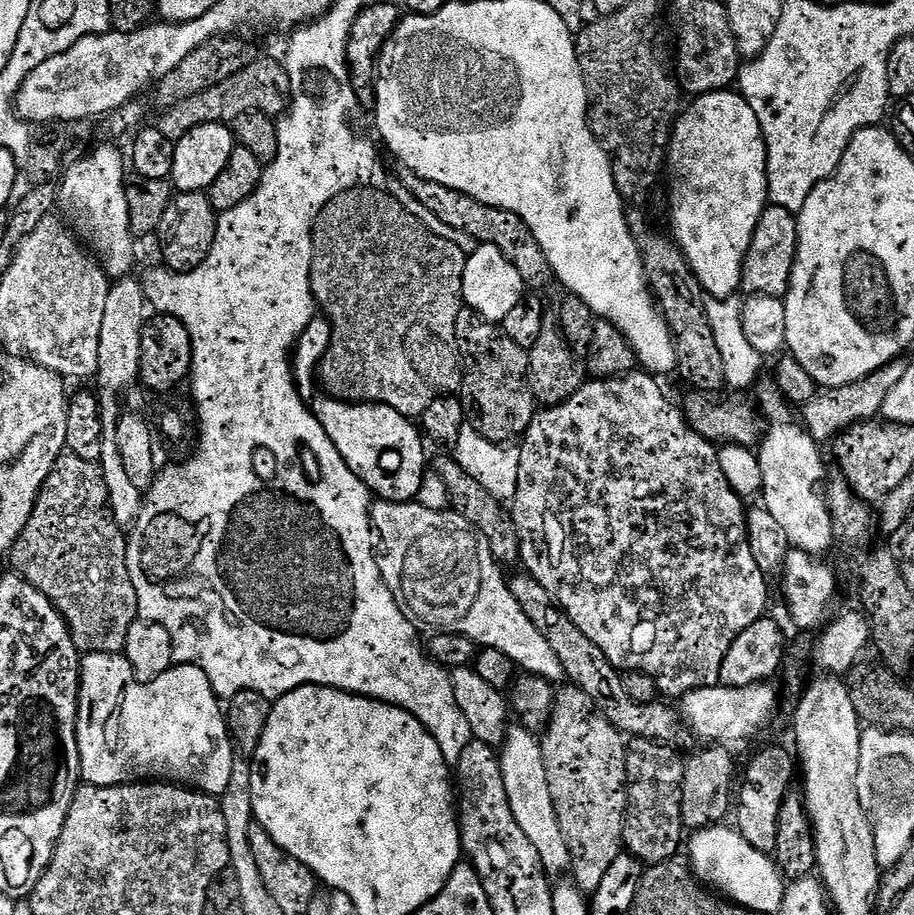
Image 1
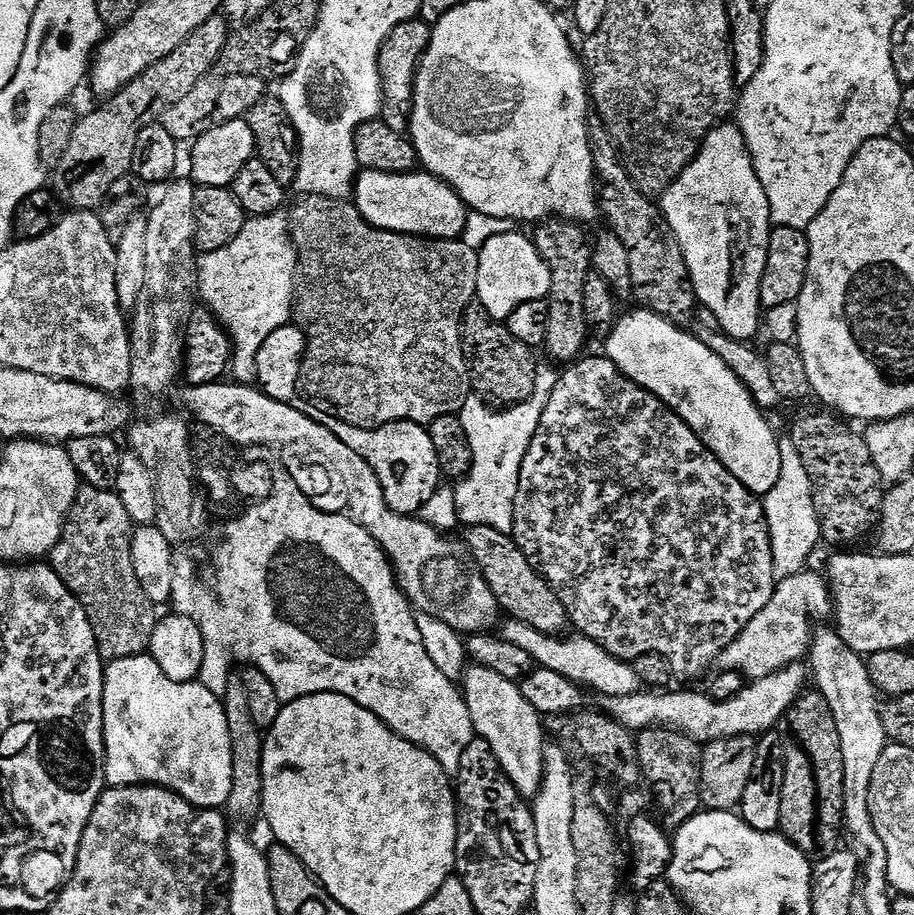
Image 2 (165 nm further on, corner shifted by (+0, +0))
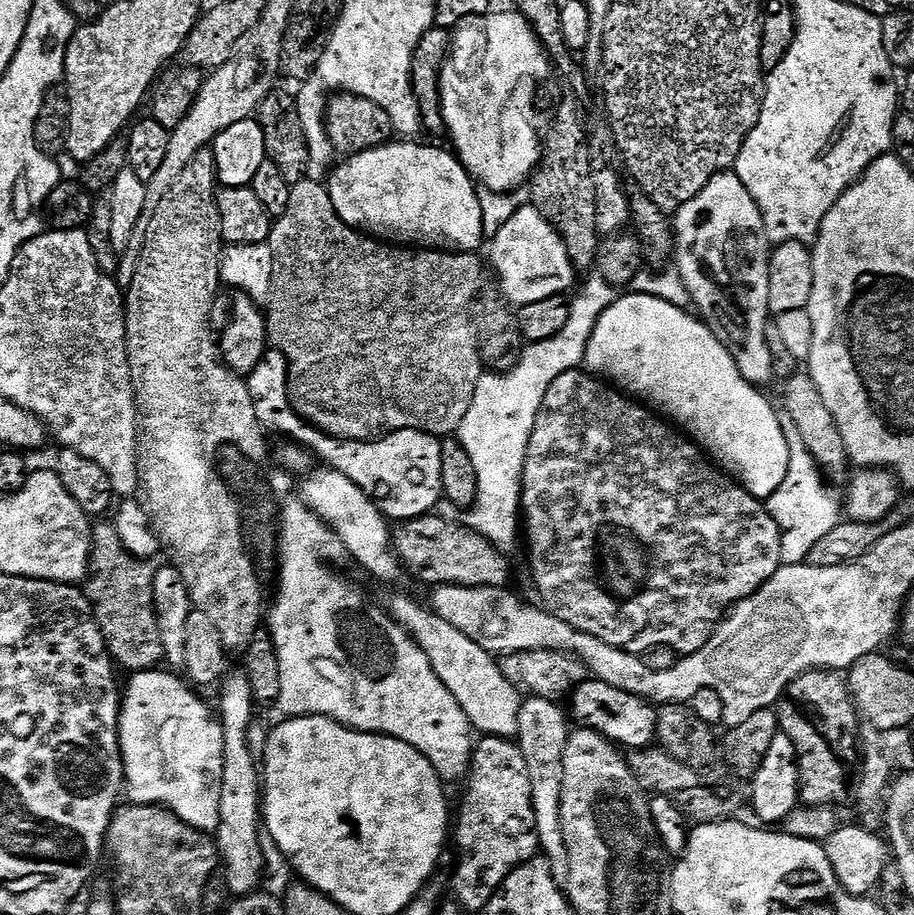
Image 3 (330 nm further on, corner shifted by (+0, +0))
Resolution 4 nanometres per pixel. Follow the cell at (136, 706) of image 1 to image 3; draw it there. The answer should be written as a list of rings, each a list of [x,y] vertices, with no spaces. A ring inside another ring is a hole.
[[[153,670],[133,672],[127,677],[128,689],[123,689],[120,706],[120,756],[124,760],[126,796],[133,804],[155,804],[168,808],[182,822],[200,832],[212,834],[220,824],[224,731],[219,719],[214,718],[213,709],[211,712],[191,692],[193,689],[176,676],[179,675],[168,670]]]

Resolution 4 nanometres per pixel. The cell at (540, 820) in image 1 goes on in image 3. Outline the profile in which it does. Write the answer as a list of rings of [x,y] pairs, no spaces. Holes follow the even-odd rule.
[[[396,596],[389,602],[386,612],[395,620],[415,644],[430,658],[434,674],[442,678],[446,690],[454,694],[458,706],[466,714],[477,733],[484,736],[503,736],[512,738],[520,731],[520,706],[522,697],[502,674],[497,657],[482,650],[478,642],[470,642],[462,630],[454,630],[446,618],[436,615],[431,607],[418,604],[408,596]]]

